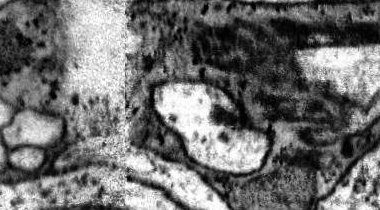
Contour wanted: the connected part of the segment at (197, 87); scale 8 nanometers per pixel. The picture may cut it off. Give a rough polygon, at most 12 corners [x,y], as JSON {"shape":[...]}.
{"shape":[[163,82],[153,110],[199,166],[251,174],[269,136],[207,82]]}

